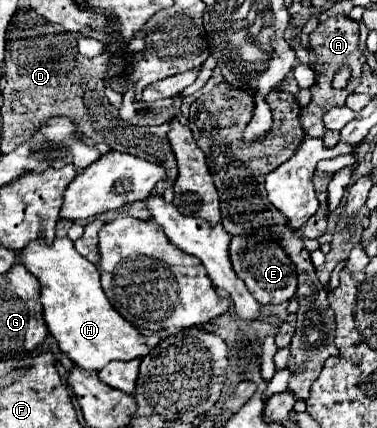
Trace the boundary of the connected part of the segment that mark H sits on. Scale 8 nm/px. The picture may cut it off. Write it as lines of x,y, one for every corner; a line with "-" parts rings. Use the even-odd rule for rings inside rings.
55,238
53,246
45,240
31,242
19,254
23,266
41,282
41,304
49,332
59,342
59,348
83,370
99,372
111,360
135,360
149,354
145,336
133,328
107,300
99,270
93,262
81,256
69,238

